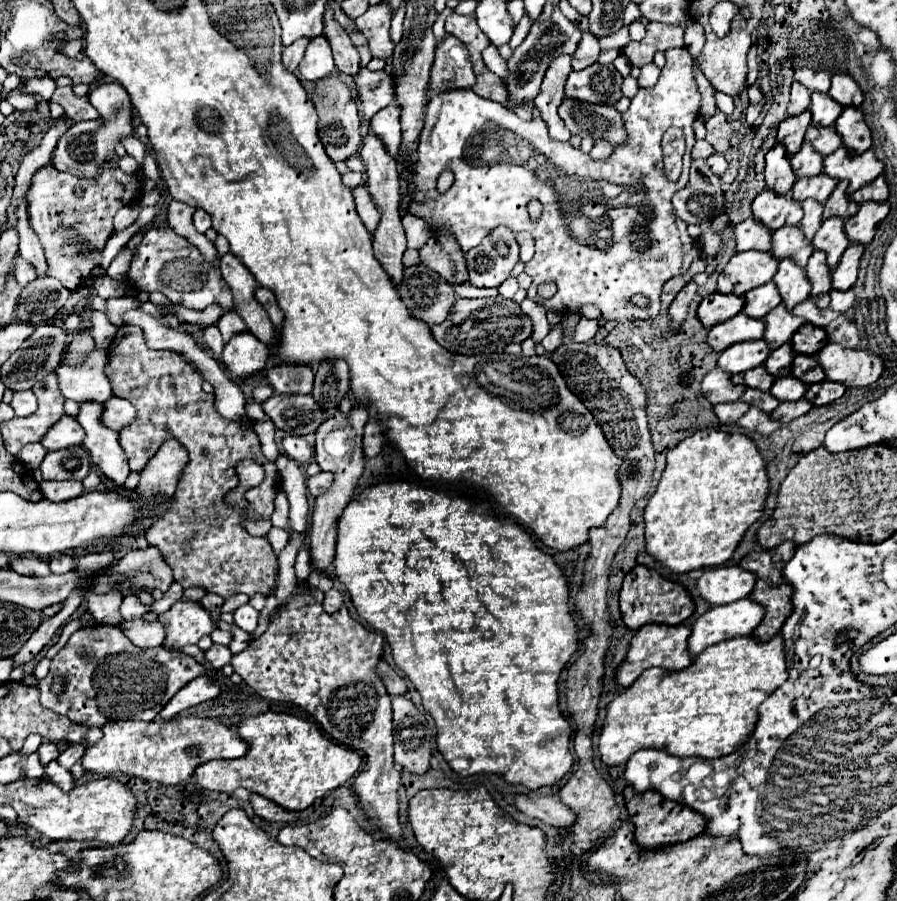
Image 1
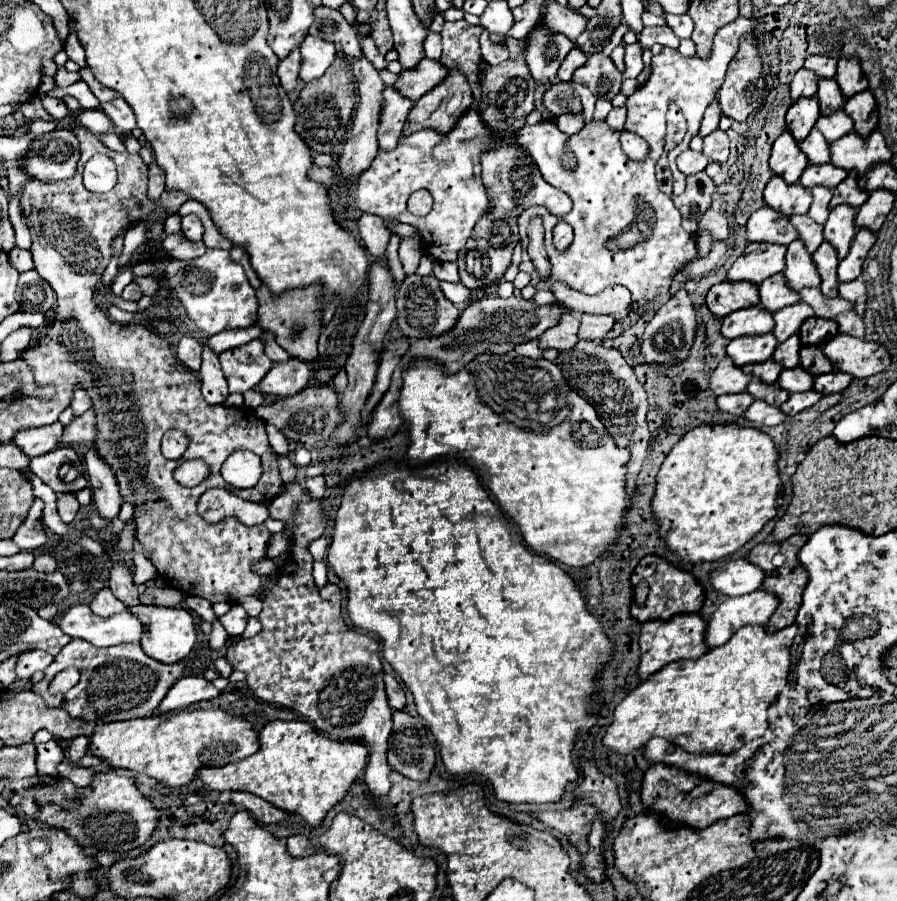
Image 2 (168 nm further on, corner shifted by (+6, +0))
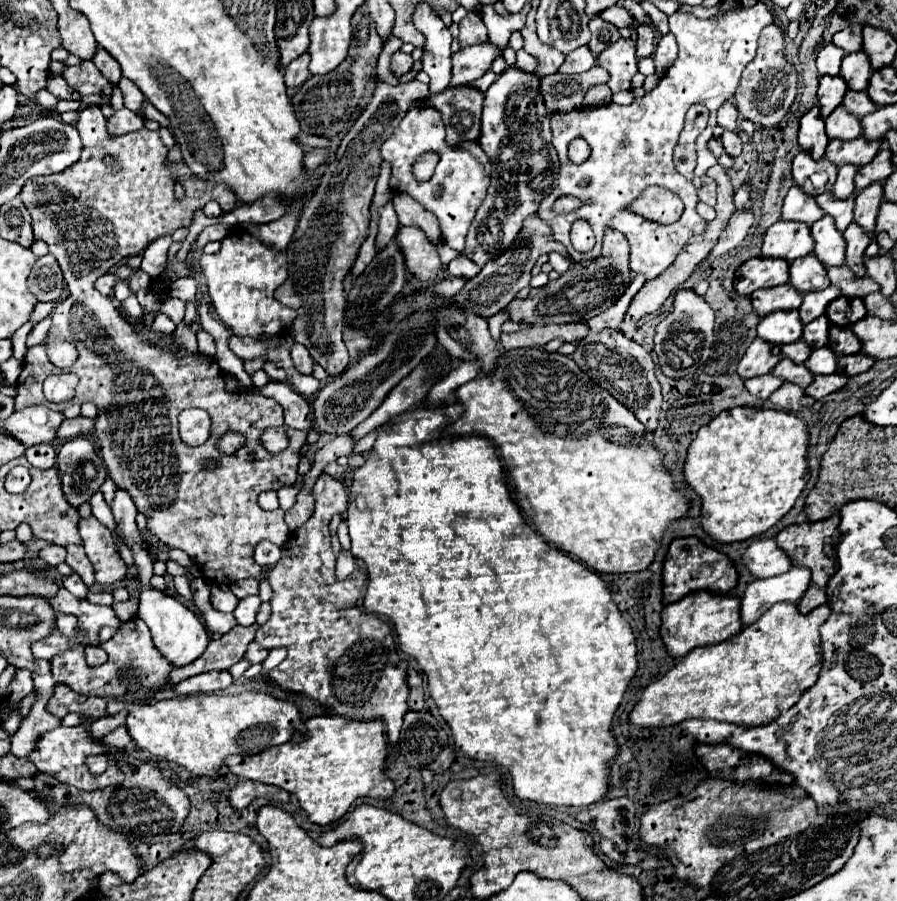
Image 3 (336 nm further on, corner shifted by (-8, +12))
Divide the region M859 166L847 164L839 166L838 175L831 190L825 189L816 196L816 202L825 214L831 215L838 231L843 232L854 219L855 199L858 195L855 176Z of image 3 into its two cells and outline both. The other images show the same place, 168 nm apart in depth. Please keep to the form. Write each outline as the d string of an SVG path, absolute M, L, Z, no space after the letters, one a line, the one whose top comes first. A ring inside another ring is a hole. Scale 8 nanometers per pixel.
M847 164L839 166L836 181L831 187L834 197L837 197L838 199L848 199L850 195L857 192L855 176L858 174L858 171L858 165Z
M825 189L823 193L815 196L820 208L825 214L831 215L838 231L843 232L853 222L857 195L858 192L855 192L848 199L838 199L834 197L832 190Z

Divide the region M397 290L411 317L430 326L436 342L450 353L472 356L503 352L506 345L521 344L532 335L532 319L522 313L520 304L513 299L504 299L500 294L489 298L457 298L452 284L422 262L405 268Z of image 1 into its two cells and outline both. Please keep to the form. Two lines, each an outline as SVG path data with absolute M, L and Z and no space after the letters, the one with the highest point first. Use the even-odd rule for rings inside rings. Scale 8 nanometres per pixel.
M422 262L405 268L397 290L411 317L428 326L443 323L457 299L452 284Z
M499 294L489 298L457 298L449 317L443 323L430 326L430 330L436 342L450 353L472 356L503 352L506 345L510 345L510 343L523 343L524 340L531 337L532 325L532 319L522 313L519 303L513 299L504 299Z

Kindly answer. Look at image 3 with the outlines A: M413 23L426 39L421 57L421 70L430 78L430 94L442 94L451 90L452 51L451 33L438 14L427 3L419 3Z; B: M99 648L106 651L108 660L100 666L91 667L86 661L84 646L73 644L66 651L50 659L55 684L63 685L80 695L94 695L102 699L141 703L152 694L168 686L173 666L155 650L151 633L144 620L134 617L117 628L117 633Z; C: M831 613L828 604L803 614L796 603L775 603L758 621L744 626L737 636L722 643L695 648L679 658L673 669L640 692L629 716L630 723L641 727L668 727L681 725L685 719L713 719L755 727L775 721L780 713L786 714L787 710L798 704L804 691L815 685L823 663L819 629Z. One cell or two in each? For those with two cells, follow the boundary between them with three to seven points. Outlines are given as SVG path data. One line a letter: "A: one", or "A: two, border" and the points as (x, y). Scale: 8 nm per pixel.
A: one
B: one
C: one

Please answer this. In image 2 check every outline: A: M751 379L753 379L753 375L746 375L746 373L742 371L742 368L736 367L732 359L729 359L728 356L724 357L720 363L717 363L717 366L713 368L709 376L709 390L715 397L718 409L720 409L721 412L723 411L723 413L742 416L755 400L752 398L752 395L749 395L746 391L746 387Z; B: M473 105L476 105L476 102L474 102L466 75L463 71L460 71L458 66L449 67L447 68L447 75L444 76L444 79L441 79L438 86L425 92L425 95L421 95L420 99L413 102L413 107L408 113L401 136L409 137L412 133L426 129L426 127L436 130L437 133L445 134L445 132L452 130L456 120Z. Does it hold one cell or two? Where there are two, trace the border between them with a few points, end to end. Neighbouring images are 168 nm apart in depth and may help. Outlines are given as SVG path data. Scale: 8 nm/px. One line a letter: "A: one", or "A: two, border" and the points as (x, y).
A: two, border (745, 391), (719, 394), (715, 398)
B: one

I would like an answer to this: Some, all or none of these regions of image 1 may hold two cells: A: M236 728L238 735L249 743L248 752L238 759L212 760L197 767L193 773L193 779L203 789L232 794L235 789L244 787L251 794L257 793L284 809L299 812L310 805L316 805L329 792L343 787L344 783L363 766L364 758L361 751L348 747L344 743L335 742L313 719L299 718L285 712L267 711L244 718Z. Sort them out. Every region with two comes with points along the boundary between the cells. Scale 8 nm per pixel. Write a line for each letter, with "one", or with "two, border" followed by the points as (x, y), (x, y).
A: one

